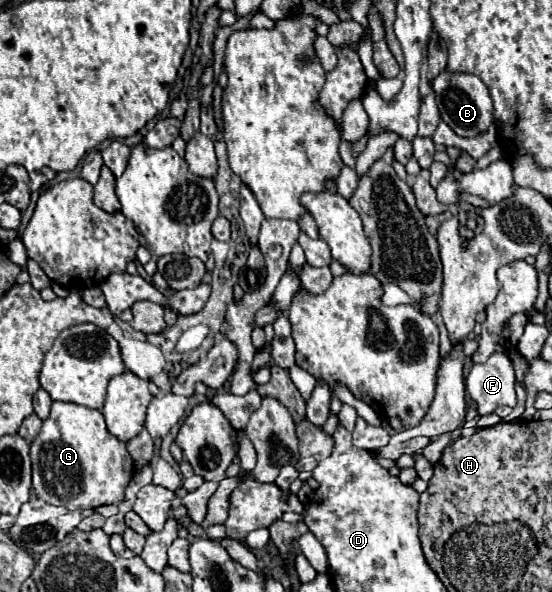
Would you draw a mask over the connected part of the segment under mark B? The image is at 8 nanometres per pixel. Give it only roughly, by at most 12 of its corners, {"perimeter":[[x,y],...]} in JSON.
{"perimeter":[[474,74],[432,80],[442,120],[474,138],[494,122],[492,98]]}

